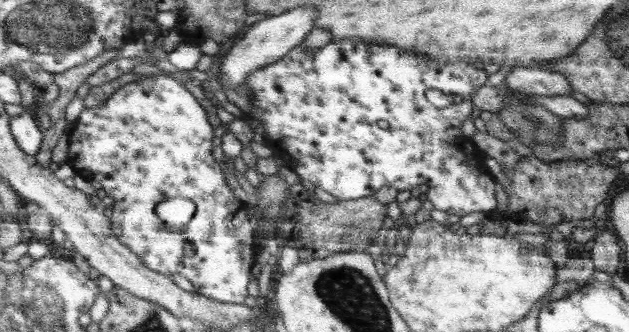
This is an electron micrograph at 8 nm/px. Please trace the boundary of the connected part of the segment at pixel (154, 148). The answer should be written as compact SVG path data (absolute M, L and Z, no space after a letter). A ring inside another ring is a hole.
M167 74L143 75L143 80L138 79L118 89L104 106L95 109L84 109L75 127L69 133L70 151L68 152L67 162L75 166L78 175L85 177L95 184L101 182L104 187L104 194L115 198L115 206L110 212L112 220L114 221L115 234L123 241L123 244L131 247L131 250L142 257L147 267L155 269L157 272L162 272L170 278L173 274L181 274L181 276L185 276L185 278L193 284L195 293L201 294L206 298L211 298L212 300L237 305L242 304L245 298L247 298L249 272L251 272L251 266L255 264L255 254L257 254L257 252L255 252L255 242L253 242L253 226L249 224L247 210L243 210L243 208L241 208L241 202L231 194L231 190L229 190L229 186L227 186L227 182L225 182L225 176L223 176L223 172L221 172L221 166L219 166L219 164L213 160L213 156L211 156L211 148L213 148L213 146L211 146L211 140L213 140L213 128L211 128L211 124L207 122L207 114L205 114L205 110L201 108L201 104L193 98L193 94L187 92L187 88L183 88L179 82L175 82L175 80L173 80L171 76L167 76ZM177 197L193 200L196 209L193 213L193 217L191 217L191 220L183 229L173 230L168 229L164 225L159 215L155 213L155 208L157 204L163 202L164 199Z

